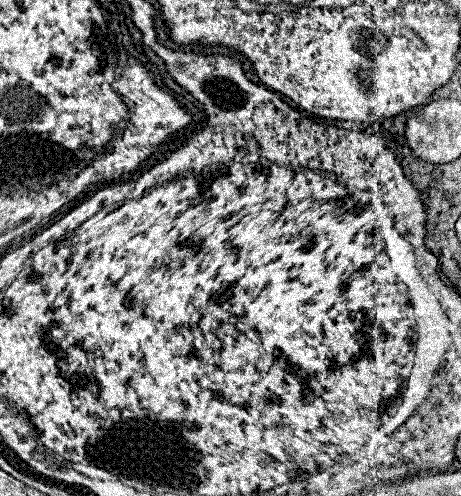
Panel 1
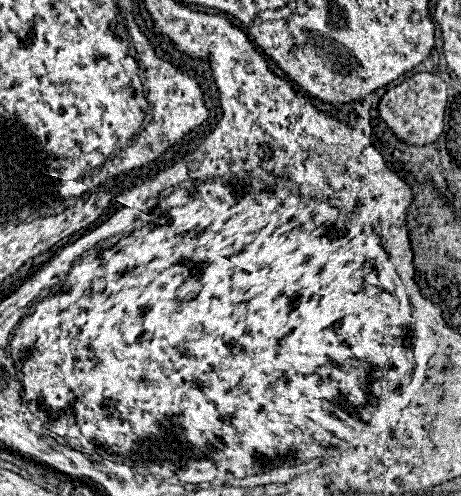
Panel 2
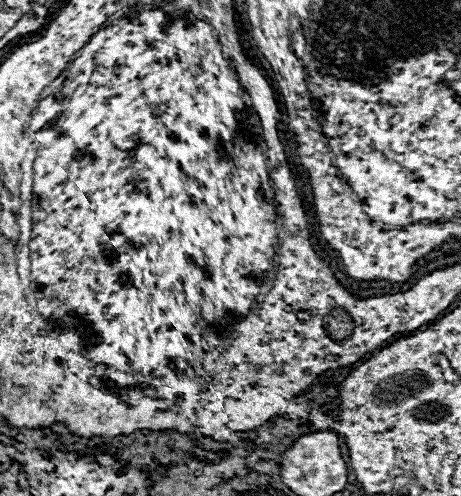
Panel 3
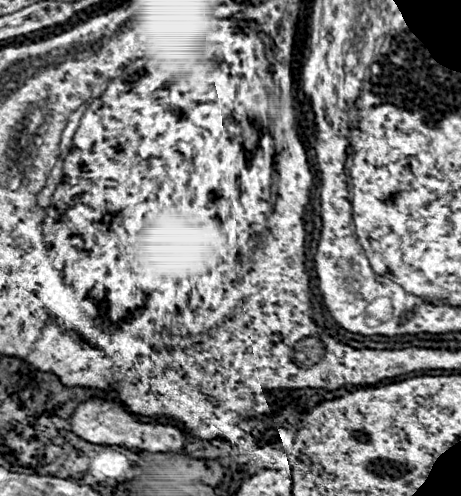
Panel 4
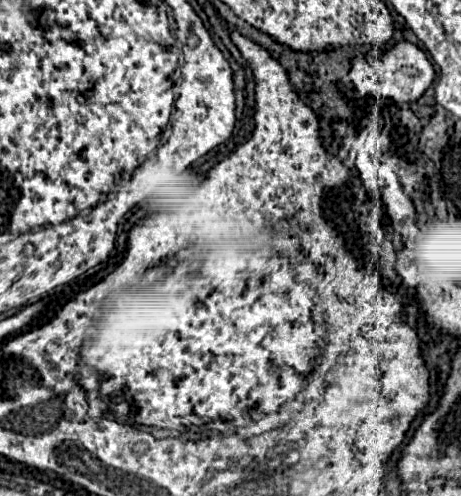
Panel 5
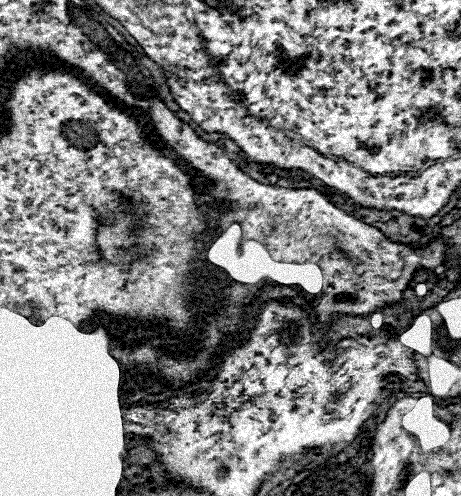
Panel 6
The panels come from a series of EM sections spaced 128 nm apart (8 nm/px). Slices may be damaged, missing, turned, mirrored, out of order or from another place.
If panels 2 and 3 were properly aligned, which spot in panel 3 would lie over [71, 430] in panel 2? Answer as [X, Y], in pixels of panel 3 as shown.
[101, 29]

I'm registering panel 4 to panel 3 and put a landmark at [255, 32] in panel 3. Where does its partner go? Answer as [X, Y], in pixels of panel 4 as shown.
[325, 49]

